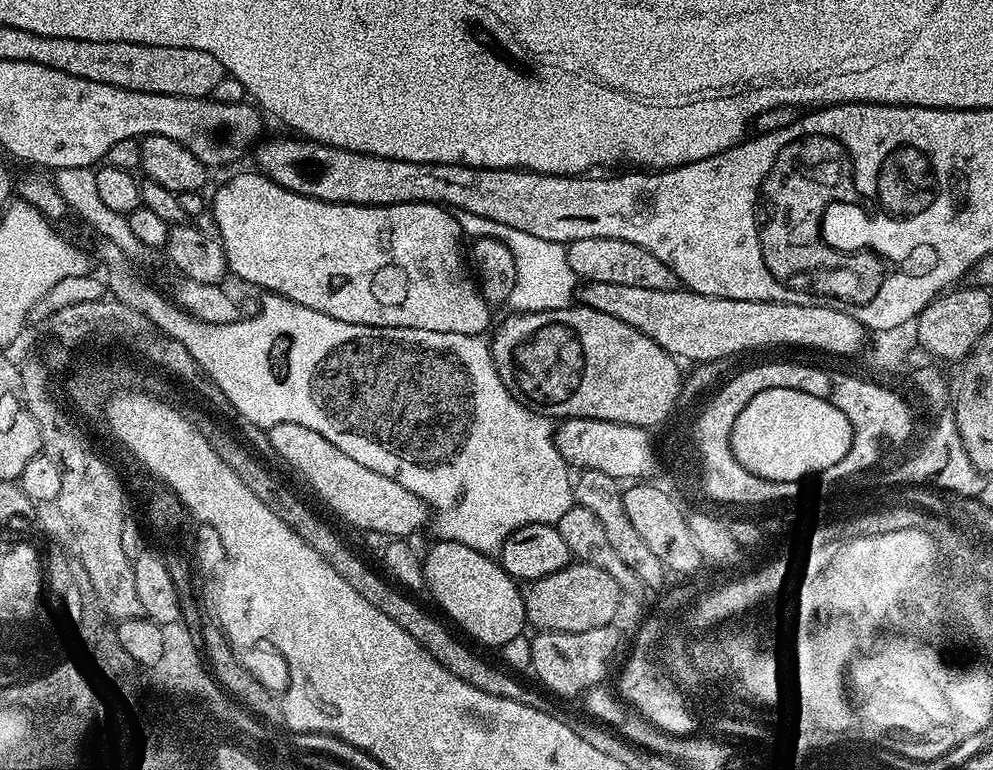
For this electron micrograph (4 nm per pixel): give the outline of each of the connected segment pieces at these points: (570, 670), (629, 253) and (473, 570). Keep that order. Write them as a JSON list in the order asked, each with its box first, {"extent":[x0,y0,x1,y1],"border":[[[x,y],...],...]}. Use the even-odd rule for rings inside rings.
[{"extent":[531,626,620,697],"border":[[[616,626],[574,634],[537,631],[535,635],[531,637],[531,671],[536,672],[537,678],[545,684],[543,687],[557,697],[576,695],[579,697],[588,688],[603,685],[606,680],[604,675],[608,672],[608,663],[611,662],[612,655],[620,644],[620,632]]]},{"extent":[567,238,681,291],"border":[[[582,238],[567,245],[570,270],[584,282],[618,282],[622,286],[646,286],[646,290],[677,291],[681,287],[680,279],[666,266],[658,262],[654,254],[618,238]]]},{"extent":[422,540,528,650],"border":[[[440,540],[428,553],[426,551],[423,553],[422,563],[426,592],[436,599],[437,606],[445,612],[443,615],[469,641],[477,640],[488,648],[500,650],[506,642],[518,638],[525,631],[523,628],[526,628],[528,615],[524,609],[524,592],[521,585],[501,566],[499,559],[493,558],[489,553],[474,550],[470,546],[462,546],[457,540]]]}]

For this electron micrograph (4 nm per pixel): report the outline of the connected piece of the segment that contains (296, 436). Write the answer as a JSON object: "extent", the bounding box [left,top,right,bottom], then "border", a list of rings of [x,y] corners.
{"extent":[266,422,430,538],"border":[[[282,422],[281,424],[275,424],[273,428],[267,429],[266,436],[268,436],[269,446],[320,495],[321,502],[324,503],[334,515],[341,516],[350,527],[361,528],[364,532],[389,532],[387,535],[392,538],[412,538],[412,535],[414,535],[427,520],[429,523],[430,509],[422,498],[418,498],[413,492],[406,490],[406,486],[402,486],[397,480],[386,478],[386,474],[378,474],[374,470],[370,470],[370,466],[362,466],[362,462],[350,458],[350,454],[342,454],[342,450],[338,450],[338,446],[334,446],[334,442],[326,442],[326,438],[322,438],[322,434],[318,434],[318,430],[310,430],[310,426],[298,426],[298,422]]]}

